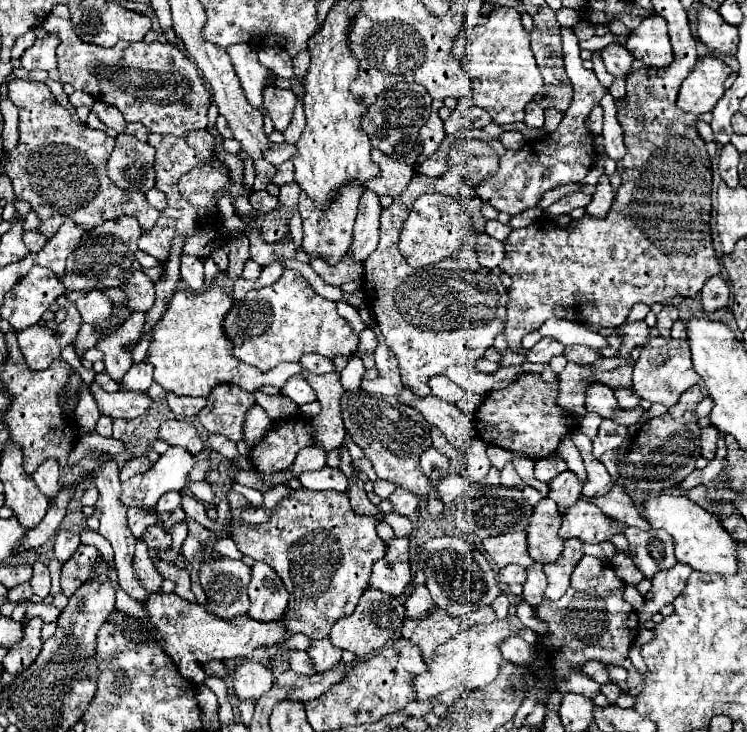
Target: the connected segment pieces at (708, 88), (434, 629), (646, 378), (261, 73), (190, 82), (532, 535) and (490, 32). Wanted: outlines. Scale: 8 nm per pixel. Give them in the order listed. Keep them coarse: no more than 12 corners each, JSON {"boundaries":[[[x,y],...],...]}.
{"boundaries":[[[699,58],[681,84],[677,106],[695,116],[725,94],[731,68]],[[435,608],[425,618],[405,620],[401,636],[429,660],[459,634],[461,618]],[[649,338],[631,392],[669,408],[699,384],[683,338]],[[249,44],[227,48],[251,106],[261,108],[265,74]],[[57,34],[59,80],[155,134],[207,128],[209,92],[169,42]],[[555,500],[535,504],[527,528],[531,558],[549,564],[563,552]],[[495,8],[467,38],[475,104],[521,122],[543,86],[521,14]]]}

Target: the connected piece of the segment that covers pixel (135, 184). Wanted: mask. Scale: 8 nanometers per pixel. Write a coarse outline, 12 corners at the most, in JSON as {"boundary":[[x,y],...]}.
{"boundary":[[119,134],[107,174],[123,190],[155,186],[155,150]]}

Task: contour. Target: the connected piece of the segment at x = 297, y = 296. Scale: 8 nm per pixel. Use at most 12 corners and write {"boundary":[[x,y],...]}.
{"boundary":[[295,270],[235,302],[235,358],[263,372],[359,336]]}

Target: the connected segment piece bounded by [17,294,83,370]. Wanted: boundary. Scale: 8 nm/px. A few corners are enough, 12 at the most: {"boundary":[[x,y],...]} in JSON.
{"boundary":[[77,306],[67,310],[59,328],[35,324],[17,332],[31,370],[45,370],[77,338],[83,324]]}

